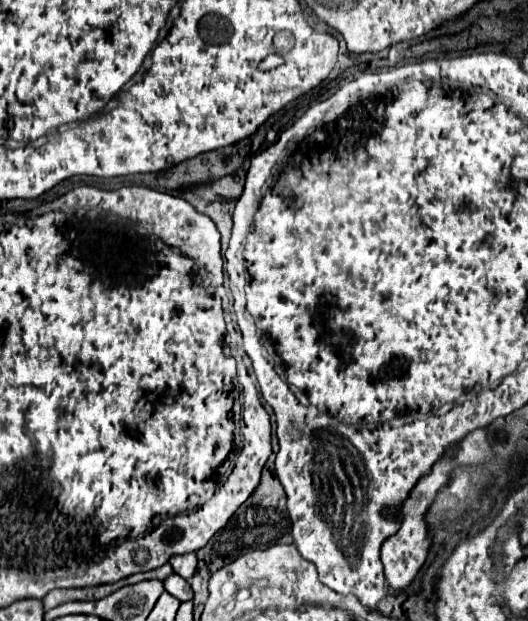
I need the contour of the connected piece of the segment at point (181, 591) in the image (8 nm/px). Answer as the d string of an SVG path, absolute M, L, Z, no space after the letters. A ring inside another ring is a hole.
M172 574L172 576L168 576L168 578L164 580L164 590L166 590L168 594L172 594L174 598L178 598L180 602L192 600L192 596L194 596L190 584L188 584L182 576L178 576L178 574Z

